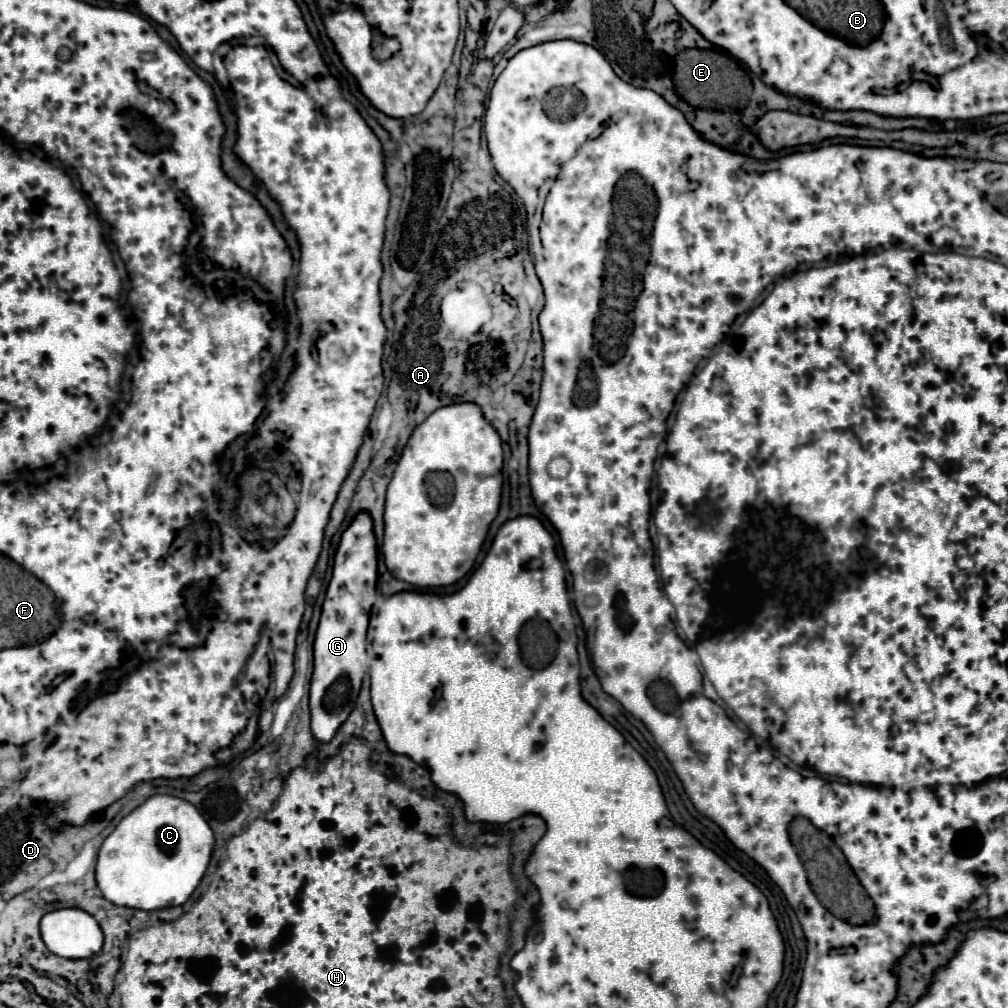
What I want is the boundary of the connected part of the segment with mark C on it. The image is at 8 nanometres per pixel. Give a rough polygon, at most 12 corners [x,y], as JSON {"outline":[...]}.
{"outline":[[153,795],[103,841],[97,887],[153,911],[197,889],[215,837]]}

